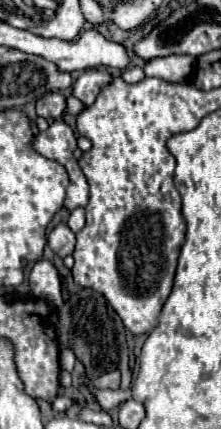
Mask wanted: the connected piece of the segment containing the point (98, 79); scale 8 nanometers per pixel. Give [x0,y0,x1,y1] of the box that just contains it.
[73,69,109,101]

